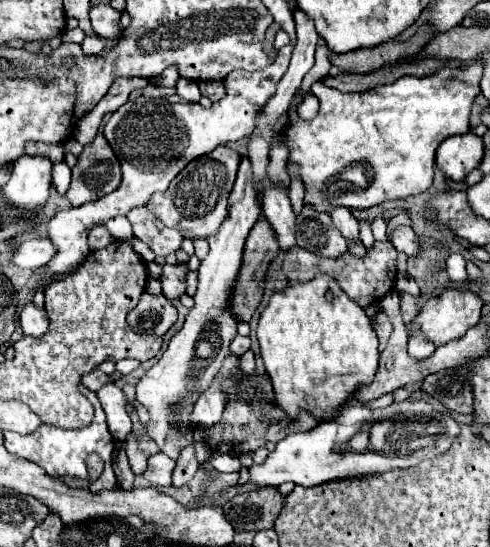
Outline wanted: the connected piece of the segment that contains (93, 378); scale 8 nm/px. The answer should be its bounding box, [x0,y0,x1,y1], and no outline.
[80,370,108,392]

